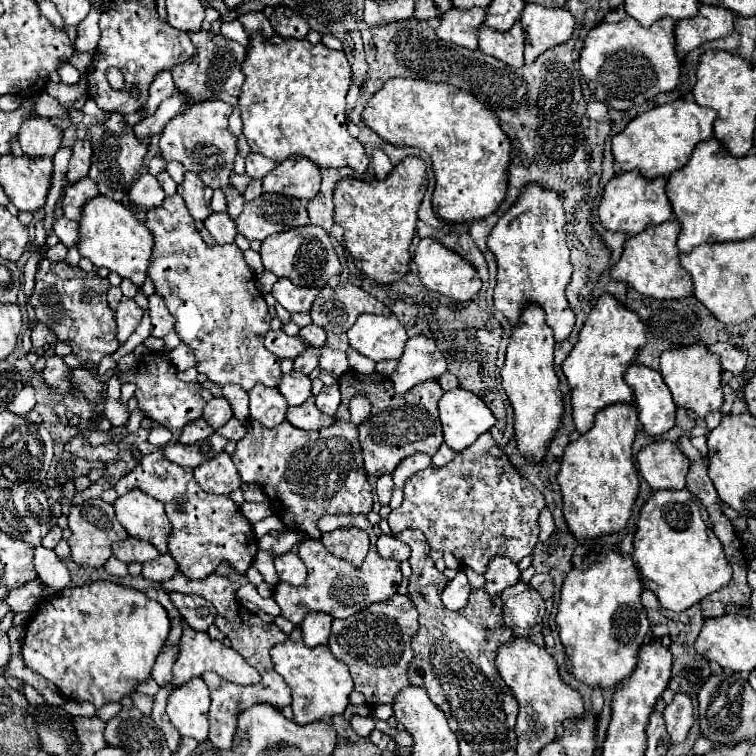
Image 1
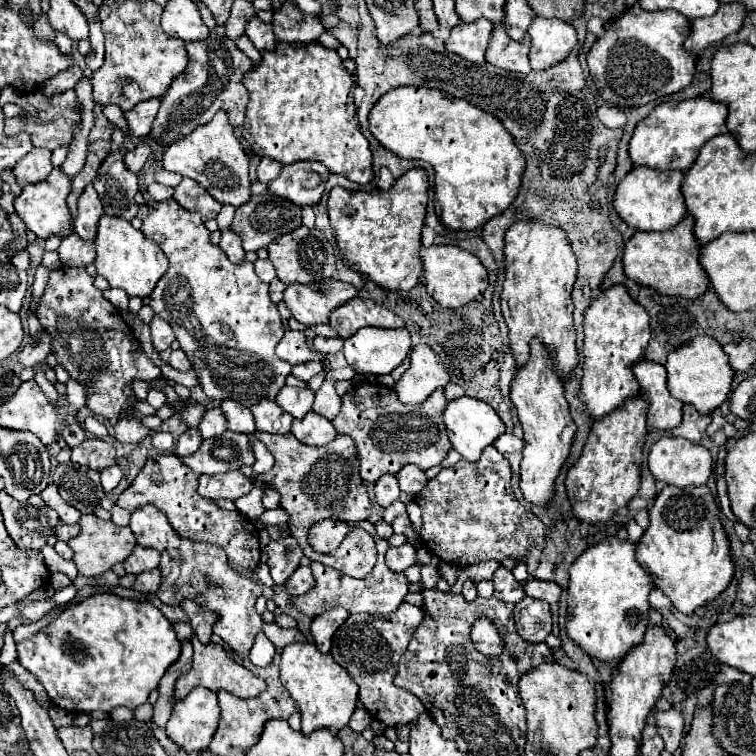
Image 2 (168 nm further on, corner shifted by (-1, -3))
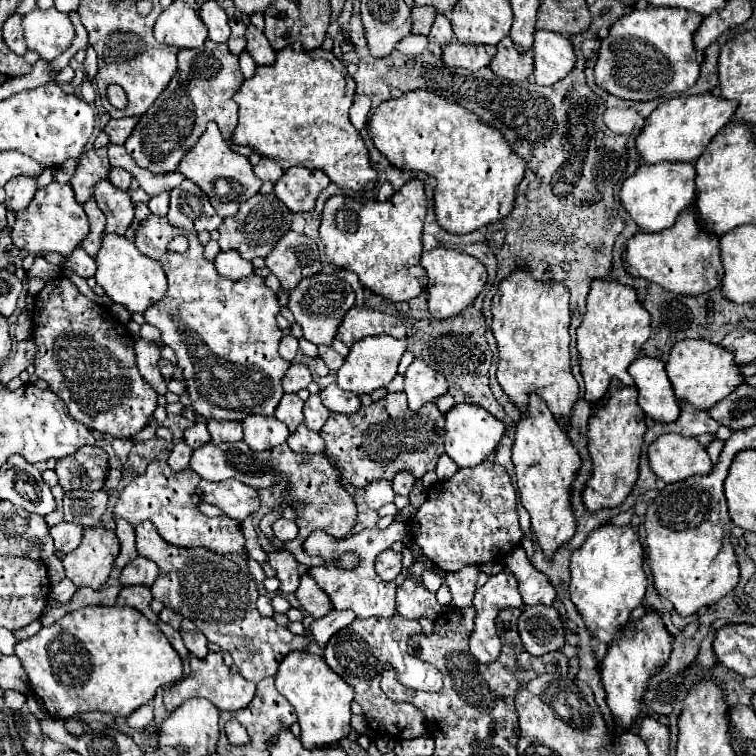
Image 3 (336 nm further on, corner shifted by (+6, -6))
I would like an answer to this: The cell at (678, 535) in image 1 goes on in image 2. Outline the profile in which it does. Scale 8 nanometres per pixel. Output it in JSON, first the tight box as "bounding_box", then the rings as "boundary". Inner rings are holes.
{"bounding_box":[637,486,735,614],"boundary":[[[665,486],[649,508],[649,522],[649,528],[637,542],[637,562],[649,570],[655,586],[671,598],[679,612],[691,614],[731,584],[735,562],[709,486]]]}

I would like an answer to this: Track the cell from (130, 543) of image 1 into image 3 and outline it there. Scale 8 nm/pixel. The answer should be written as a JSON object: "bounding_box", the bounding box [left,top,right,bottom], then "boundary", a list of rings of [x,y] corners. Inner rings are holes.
{"bounding_box":[120,557,158,585],"boundary":[[[136,557],[130,561],[120,575],[120,583],[126,585],[152,585],[158,577],[158,565],[146,557]]]}

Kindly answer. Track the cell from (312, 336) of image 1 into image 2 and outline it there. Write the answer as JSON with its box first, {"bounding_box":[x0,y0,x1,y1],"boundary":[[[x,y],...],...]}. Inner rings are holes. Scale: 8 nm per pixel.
{"bounding_box":[313,336,343,356],"boundary":[[[317,336],[317,338],[313,340],[313,348],[315,348],[317,352],[325,354],[325,356],[337,354],[337,352],[343,350],[343,340],[341,340],[341,338],[321,338],[321,336]]]}

